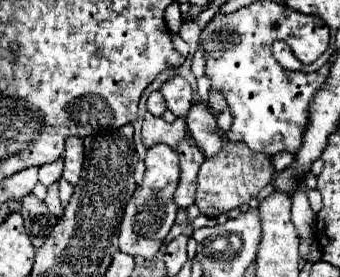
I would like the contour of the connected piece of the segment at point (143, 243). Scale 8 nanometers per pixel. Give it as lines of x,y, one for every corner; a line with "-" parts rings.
155,145
155,147
147,149
145,167
147,169
145,169
143,183
135,189
135,193
123,213
121,233
119,233
119,249
129,255
141,255
145,259
155,259
155,255
159,253
169,229
175,223
175,215
179,211
173,203
173,193
179,183
177,151
173,151
167,145

